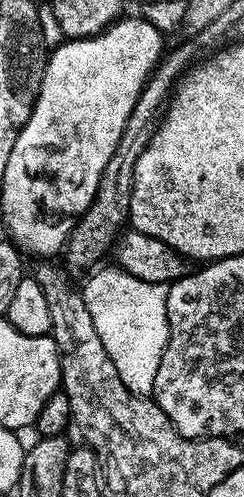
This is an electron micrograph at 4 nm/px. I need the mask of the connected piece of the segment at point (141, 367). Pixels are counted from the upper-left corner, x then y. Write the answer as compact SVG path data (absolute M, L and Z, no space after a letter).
M115 265L98 270L93 270L88 284L83 284L84 304L90 309L94 329L98 329L110 361L114 361L114 369L118 369L118 377L122 377L122 385L126 385L130 393L147 396L154 385L156 365L162 361L166 342L165 284L142 283Z

